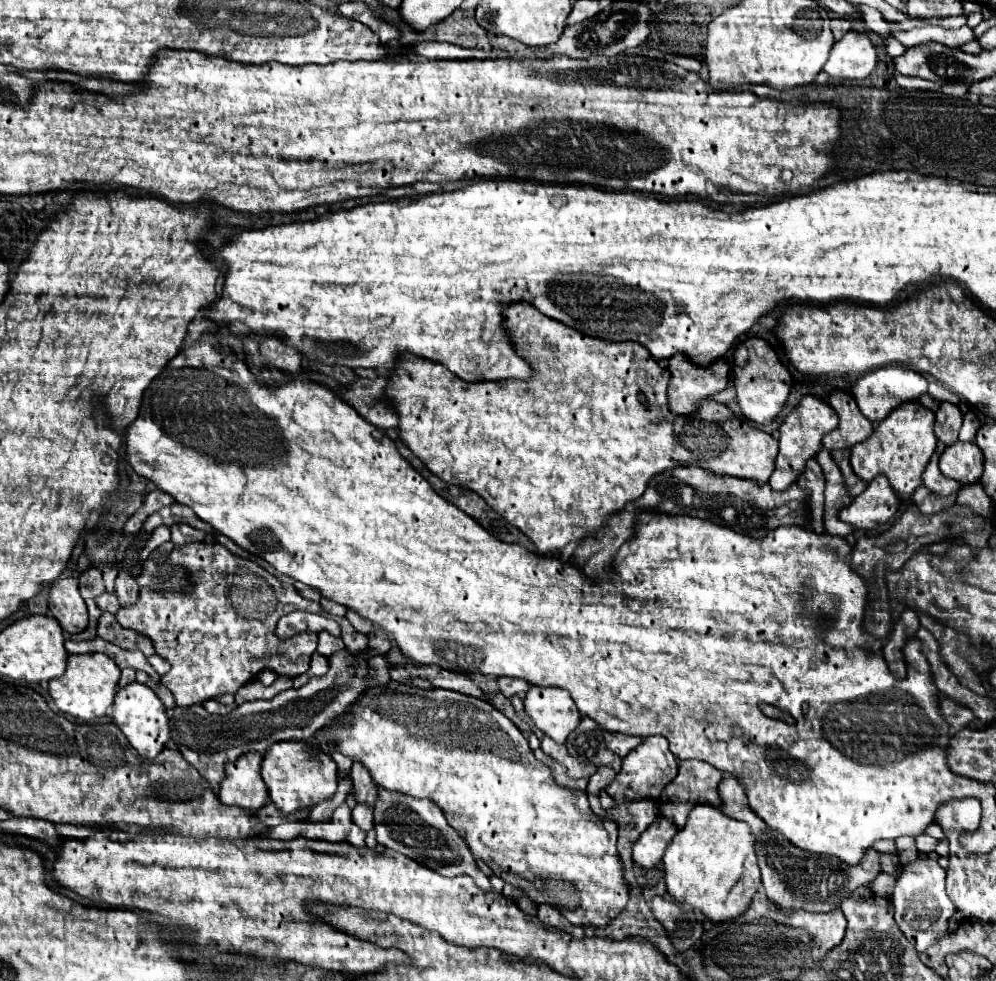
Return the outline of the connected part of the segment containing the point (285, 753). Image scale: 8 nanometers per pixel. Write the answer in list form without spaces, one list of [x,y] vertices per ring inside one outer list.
[[[282,741],[278,745],[272,745],[264,753],[262,779],[268,787],[272,803],[282,813],[296,813],[296,811],[310,809],[330,799],[338,787],[338,771],[334,759],[328,753],[310,755],[308,745],[302,741]]]

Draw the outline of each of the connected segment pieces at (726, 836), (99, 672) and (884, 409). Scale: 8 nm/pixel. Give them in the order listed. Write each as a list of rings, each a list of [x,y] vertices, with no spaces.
[[[696,805],[696,809],[692,809],[692,813],[688,815],[684,829],[676,833],[664,853],[664,881],[668,887],[668,895],[676,903],[690,905],[692,909],[702,911],[712,923],[734,921],[736,917],[744,915],[754,893],[760,889],[760,869],[754,855],[754,835],[750,827],[724,815],[712,805]]]
[[[88,653],[88,655],[68,655],[68,667],[62,677],[50,681],[50,697],[62,713],[72,715],[80,721],[92,721],[106,715],[112,707],[114,695],[118,691],[120,667],[104,653]]]
[[[888,365],[888,367],[880,367],[872,373],[866,373],[862,375],[860,379],[854,381],[852,385],[852,395],[860,407],[860,411],[872,421],[872,423],[878,423],[880,419],[884,419],[892,409],[896,409],[900,403],[904,401],[914,401],[918,399],[920,395],[924,395],[928,391],[928,383],[926,379],[912,371],[912,369],[904,369],[904,367],[898,367],[898,365]]]

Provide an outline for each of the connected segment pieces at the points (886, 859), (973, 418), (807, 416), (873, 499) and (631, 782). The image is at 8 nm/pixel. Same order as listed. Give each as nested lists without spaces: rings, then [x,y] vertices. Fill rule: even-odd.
[[[882,855],[882,871],[890,873],[892,877],[898,877],[902,869],[902,863],[898,859],[898,855]]]
[[[968,411],[968,413],[964,415],[964,423],[962,423],[962,429],[960,429],[958,439],[960,439],[960,441],[974,441],[974,435],[976,435],[978,427],[980,427],[978,415],[976,415],[974,411]]]
[[[806,395],[780,425],[780,451],[776,457],[776,469],[774,469],[768,485],[774,491],[784,491],[788,485],[792,485],[804,471],[808,457],[814,457],[822,449],[822,437],[826,433],[830,433],[832,429],[836,429],[836,425],[838,425],[838,417],[836,417],[834,409],[828,403],[824,403],[812,395]]]
[[[878,475],[868,483],[868,487],[844,507],[838,517],[856,529],[874,529],[886,523],[898,509],[900,499],[892,491],[886,477]]]
[[[646,737],[642,741],[642,745],[634,747],[624,759],[622,759],[622,769],[620,773],[614,777],[614,781],[606,787],[606,793],[616,801],[616,803],[624,803],[624,801],[638,801],[638,799],[646,799],[646,797],[660,797],[662,789],[676,777],[678,773],[678,761],[674,759],[674,755],[668,749],[668,741],[664,737]]]

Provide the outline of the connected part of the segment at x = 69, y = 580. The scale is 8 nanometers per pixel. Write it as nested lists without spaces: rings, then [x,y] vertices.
[[[60,577],[50,589],[50,613],[70,635],[82,633],[88,627],[88,609],[78,593],[78,581],[74,577]]]

